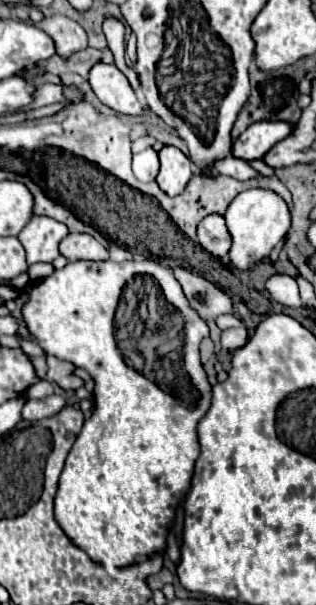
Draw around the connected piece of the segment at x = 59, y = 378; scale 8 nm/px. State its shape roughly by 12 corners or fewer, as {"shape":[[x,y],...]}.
{"shape":[[46,356],[50,372],[44,380],[64,390],[78,390],[84,380],[74,364]]}

